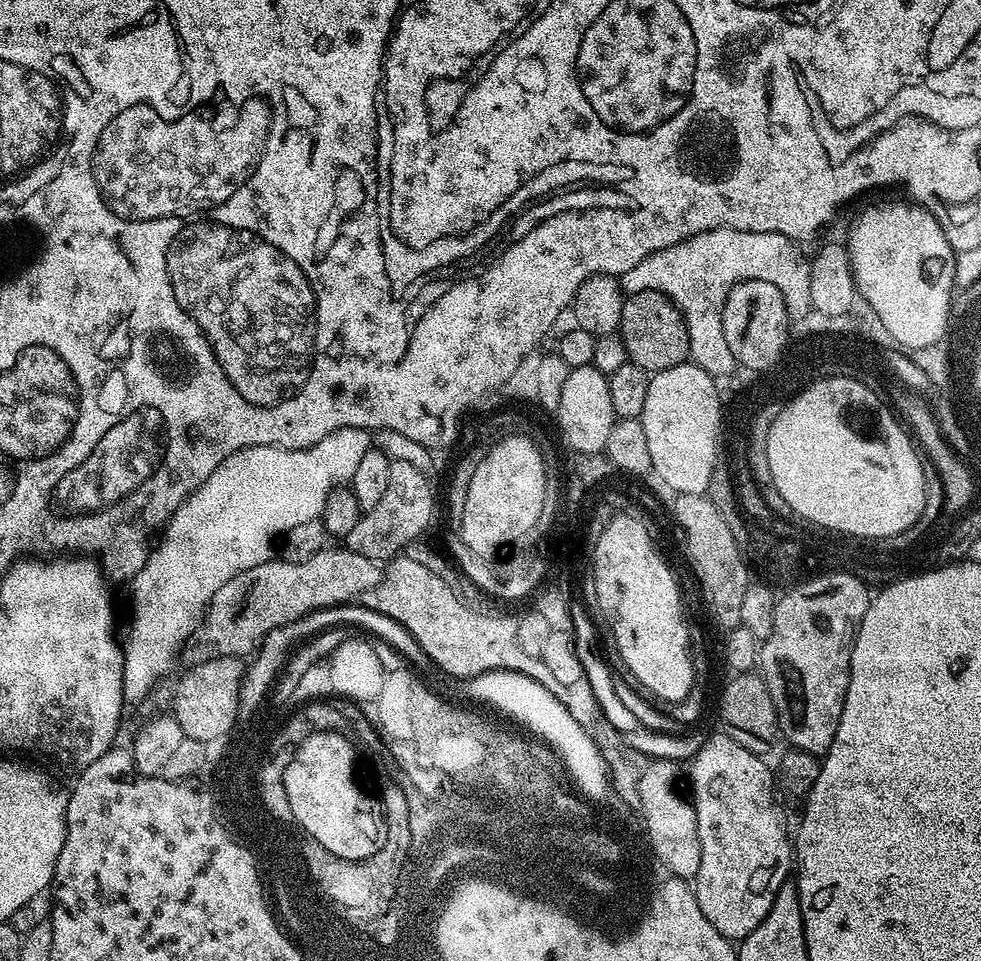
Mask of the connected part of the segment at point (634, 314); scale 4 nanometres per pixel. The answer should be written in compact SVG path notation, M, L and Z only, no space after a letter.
M658 290L634 292L625 299L618 331L629 361L649 374L684 363L688 349L686 322L676 303Z

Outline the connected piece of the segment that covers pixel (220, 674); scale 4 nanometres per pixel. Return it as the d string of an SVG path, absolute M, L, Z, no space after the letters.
M216 654L213 660L204 660L188 668L176 684L170 712L176 717L185 736L209 740L224 732L228 725L235 725L232 714L239 714L239 686L244 681L245 665L239 664L232 654Z

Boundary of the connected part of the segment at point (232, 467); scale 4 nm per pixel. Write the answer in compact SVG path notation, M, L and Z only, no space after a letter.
M339 428L330 434L326 434L326 438L322 438L316 444L309 445L308 448L280 448L276 444L259 444L253 448L242 448L227 456L214 472L181 502L159 533L154 547L149 551L146 562L142 566L142 570L138 570L138 574L133 576L130 581L130 587L132 587L132 629L129 630L128 637L125 640L123 637L122 640L122 651L124 653L122 690L124 691L125 701L140 700L155 686L160 672L167 670L168 663L171 662L172 655L176 652L176 647L181 644L182 640L187 638L192 627L194 627L193 630L197 627L202 616L202 610L207 609L212 593L220 585L237 576L242 570L250 570L262 562L273 559L274 545L277 543L278 538L283 537L284 533L290 530L290 526L298 526L301 522L319 520L323 517L326 498L331 494L333 488L351 481L358 462L362 462L362 454L368 448L373 447L374 440L372 440L372 436L373 433L367 428Z

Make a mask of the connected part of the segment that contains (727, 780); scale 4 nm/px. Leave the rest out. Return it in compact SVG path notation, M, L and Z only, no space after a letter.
M723 734L723 736L709 735L703 746L698 750L698 754L692 757L690 761L692 769L688 772L689 778L692 779L690 803L696 815L698 842L700 843L700 861L698 862L698 874L694 877L694 891L698 898L698 906L702 906L702 914L706 914L706 922L710 922L710 926L714 926L714 930L718 930L718 934L722 934L727 940L733 942L739 942L747 938L758 926L758 922L762 922L762 918L766 918L778 890L789 879L788 871L791 873L794 868L794 844L790 839L790 828L784 825L784 816L780 813L779 806L776 805L778 792L774 787L774 772L771 767L768 769L758 757L760 756L755 751L740 744L729 734Z

